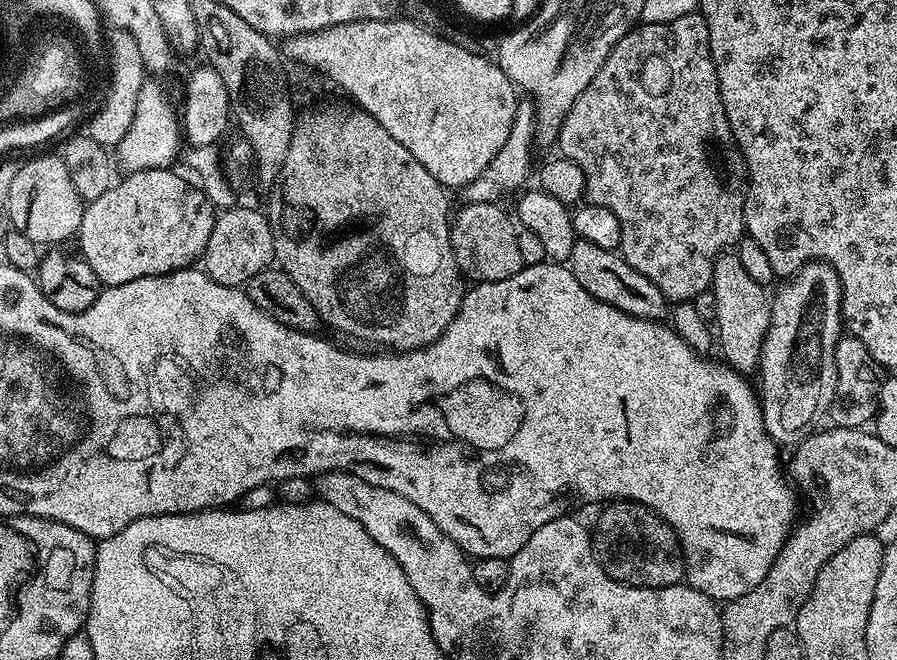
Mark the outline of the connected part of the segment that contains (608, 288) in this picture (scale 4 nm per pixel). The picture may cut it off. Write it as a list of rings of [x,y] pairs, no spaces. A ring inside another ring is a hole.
[[[577,239],[566,264],[571,268],[574,278],[578,278],[578,286],[582,286],[586,294],[598,298],[598,302],[606,302],[639,320],[660,322],[669,315],[670,302],[662,294],[662,290],[658,290],[658,286],[654,286],[650,278],[638,274],[638,270],[627,264],[619,251],[602,250],[602,246]]]

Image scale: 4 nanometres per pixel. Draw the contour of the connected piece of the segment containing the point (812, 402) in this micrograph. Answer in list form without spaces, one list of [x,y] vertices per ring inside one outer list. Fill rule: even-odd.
[[[813,262],[804,265],[795,276],[791,277],[780,289],[777,290],[776,296],[771,297],[770,303],[772,306],[772,321],[770,322],[770,330],[764,340],[764,355],[760,357],[760,366],[758,369],[758,377],[760,376],[760,388],[762,393],[762,411],[764,413],[764,428],[768,432],[768,436],[776,441],[777,445],[795,446],[809,435],[812,423],[816,420],[816,415],[823,413],[828,407],[832,405],[832,399],[836,393],[836,367],[834,366],[834,350],[837,342],[840,341],[842,335],[842,321],[840,319],[840,279],[836,277],[836,272],[826,263]]]

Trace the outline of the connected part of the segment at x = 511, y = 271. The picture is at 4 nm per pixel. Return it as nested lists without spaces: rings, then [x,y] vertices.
[[[496,202],[465,203],[464,209],[457,216],[455,213],[450,220],[452,253],[456,265],[460,267],[461,277],[477,284],[502,282],[502,278],[510,278],[525,267],[522,254],[518,250],[517,225],[513,217],[509,213],[508,217],[500,206]]]

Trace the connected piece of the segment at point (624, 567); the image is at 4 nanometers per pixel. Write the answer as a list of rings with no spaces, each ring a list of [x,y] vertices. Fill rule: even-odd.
[[[609,500],[601,508],[604,509],[597,514],[596,525],[591,525],[590,535],[592,549],[596,552],[596,561],[603,566],[606,574],[610,574],[610,578],[643,588],[661,588],[681,583],[685,579],[684,552],[680,548],[680,540],[672,527],[658,513],[633,500]]]

